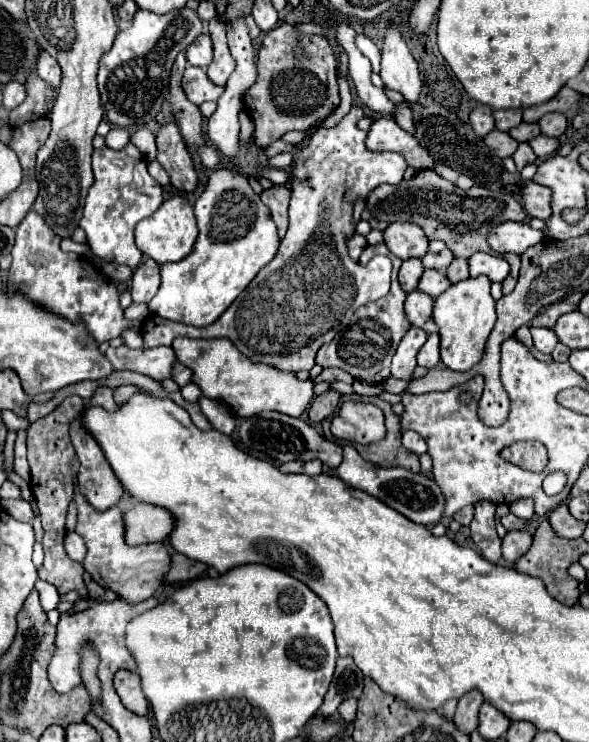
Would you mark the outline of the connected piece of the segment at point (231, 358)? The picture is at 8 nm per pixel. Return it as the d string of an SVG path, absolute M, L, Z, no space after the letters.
M175 338L173 350L177 360L191 368L191 382L197 384L203 396L225 402L237 416L249 418L265 410L275 410L299 418L313 400L313 382L299 380L293 372L283 372L269 364L255 364L243 356L231 340L223 338Z

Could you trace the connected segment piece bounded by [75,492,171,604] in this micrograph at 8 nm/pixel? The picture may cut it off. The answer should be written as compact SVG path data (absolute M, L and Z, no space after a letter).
M75 492L75 502L79 510L77 520L77 534L87 544L87 556L83 560L83 568L91 574L91 578L101 584L103 588L113 590L119 598L127 602L141 602L145 598L151 598L153 592L159 588L163 574L169 570L171 556L167 548L157 544L141 544L141 546L127 546L123 538L123 514L117 506L105 512L97 512L87 504L87 500Z

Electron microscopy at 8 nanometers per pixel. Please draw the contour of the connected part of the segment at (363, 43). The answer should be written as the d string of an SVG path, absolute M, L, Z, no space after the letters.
M357 34L357 40L355 40L357 48L371 60L371 66L373 66L373 72L379 72L379 62L381 62L381 50L367 38L367 36L361 36Z

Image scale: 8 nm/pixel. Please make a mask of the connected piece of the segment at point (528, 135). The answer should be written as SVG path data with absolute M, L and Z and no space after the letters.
M521 122L519 126L511 128L509 134L511 134L517 142L529 142L531 138L539 136L541 132L539 132L539 124L527 124L527 122Z

